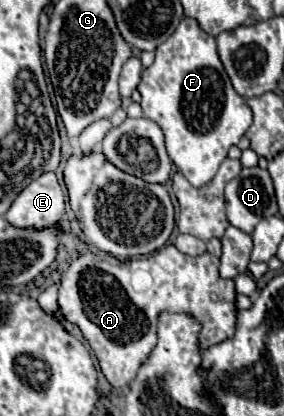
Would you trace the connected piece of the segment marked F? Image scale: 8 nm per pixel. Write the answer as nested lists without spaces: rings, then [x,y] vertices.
[[[183,18],[181,24],[177,26],[177,32],[173,32],[169,40],[157,46],[155,62],[143,70],[139,92],[143,96],[141,100],[143,116],[159,124],[159,128],[165,134],[169,158],[195,188],[207,184],[215,176],[219,164],[227,158],[227,150],[239,142],[239,138],[247,132],[253,120],[251,108],[245,104],[245,98],[233,90],[231,80],[217,56],[215,38],[203,32],[193,18]]]

